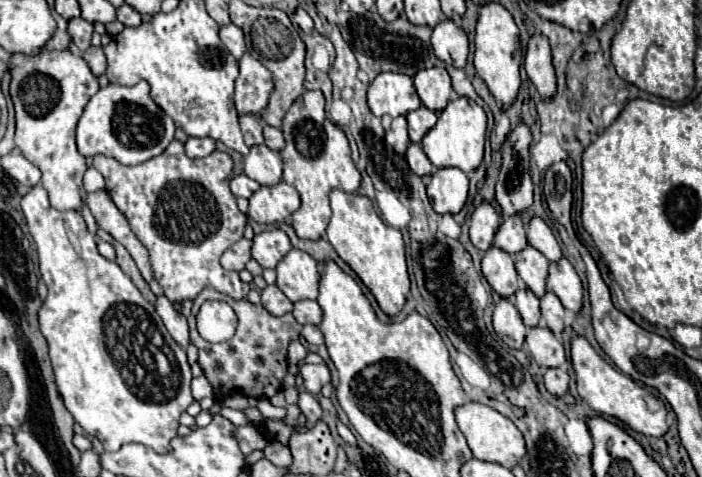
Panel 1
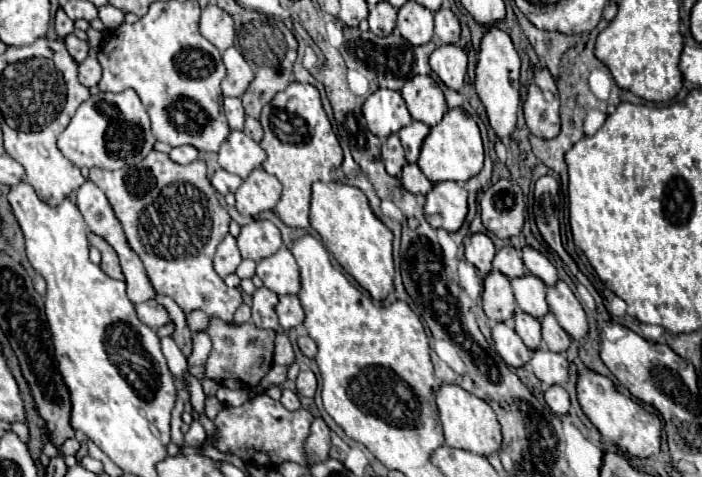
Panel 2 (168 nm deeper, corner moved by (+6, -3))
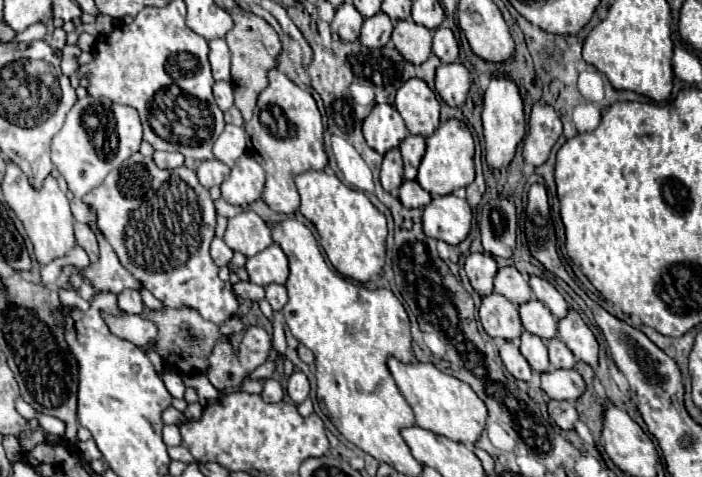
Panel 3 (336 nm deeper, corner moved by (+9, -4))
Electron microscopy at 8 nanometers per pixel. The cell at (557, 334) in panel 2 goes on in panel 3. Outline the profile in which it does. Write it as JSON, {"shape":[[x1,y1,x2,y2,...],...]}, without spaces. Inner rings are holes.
{"shape":[[552,338,546,342,548,346,548,352,550,352,550,364,552,368,564,368,564,370,570,370,576,366,576,360,574,360,574,354,568,350,568,346,564,342,560,342,558,338]]}

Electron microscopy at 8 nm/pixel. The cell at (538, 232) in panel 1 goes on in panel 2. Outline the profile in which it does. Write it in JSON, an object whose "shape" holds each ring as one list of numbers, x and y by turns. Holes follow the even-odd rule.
{"shape":[[525,245,521,249,523,253,523,261,527,271,531,271,533,275,537,275,545,285,553,285,557,281,557,269,555,265,537,249,533,249,531,245]]}

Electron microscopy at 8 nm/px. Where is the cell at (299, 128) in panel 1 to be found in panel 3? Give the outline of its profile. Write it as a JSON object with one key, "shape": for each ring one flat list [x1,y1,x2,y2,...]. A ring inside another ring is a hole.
{"shape":[[272,68,268,72,268,86,258,96,254,116,244,124,248,146,246,152,264,168,266,184,262,200,276,212,294,214,300,206,300,196,294,186,294,176,306,170,324,170,328,156,324,152,324,126,316,100,310,92,296,86,288,76]]}

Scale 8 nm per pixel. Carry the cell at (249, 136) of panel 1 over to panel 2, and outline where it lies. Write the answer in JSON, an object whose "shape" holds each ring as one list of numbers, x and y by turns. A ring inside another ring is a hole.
{"shape":[[225,97,223,109,225,109,225,117,227,117,227,121,229,121,229,127,231,127,233,131,243,131,243,123,245,123,245,111,243,111,241,99]]}

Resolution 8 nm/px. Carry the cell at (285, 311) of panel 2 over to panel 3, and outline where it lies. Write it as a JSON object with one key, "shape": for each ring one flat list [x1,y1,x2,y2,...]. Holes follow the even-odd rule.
{"shape":[[268,284,264,290,266,290,266,300,270,302,272,310,274,310,274,312,282,310,284,304,286,304,286,300,288,300,288,292,286,292,286,288,280,286,280,284]]}

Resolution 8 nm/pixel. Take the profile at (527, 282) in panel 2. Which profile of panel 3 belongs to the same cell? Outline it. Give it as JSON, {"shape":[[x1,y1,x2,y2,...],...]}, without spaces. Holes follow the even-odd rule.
{"shape":[[536,298,522,304,518,308,520,318,522,318,522,326,526,332,542,338,544,342,548,342,550,338,554,338,558,334,558,322,556,318,550,314,550,310,538,302]]}

